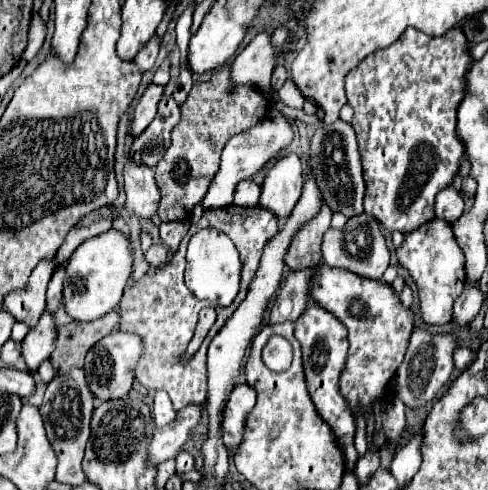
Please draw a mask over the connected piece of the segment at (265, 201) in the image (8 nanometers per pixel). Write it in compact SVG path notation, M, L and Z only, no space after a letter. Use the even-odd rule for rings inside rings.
M296 154L278 158L278 162L268 170L262 192L260 206L268 208L278 218L288 218L302 194L302 164Z

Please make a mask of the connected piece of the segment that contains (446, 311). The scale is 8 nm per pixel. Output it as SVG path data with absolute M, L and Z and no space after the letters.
M430 220L406 234L404 244L396 250L398 264L404 266L418 286L422 318L426 324L446 324L452 320L452 308L456 298L464 290L466 270L464 270L464 252L460 250L450 222Z

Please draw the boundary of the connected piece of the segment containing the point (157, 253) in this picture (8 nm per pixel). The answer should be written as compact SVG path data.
M154 244L146 254L144 258L148 260L148 264L152 264L154 268L162 268L166 262L168 262L168 248L164 244Z

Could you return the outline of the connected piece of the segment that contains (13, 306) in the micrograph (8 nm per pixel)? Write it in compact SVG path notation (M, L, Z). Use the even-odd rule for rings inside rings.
M56 258L40 260L40 264L32 270L30 282L22 288L22 292L8 294L8 298L4 300L4 310L12 312L16 320L24 320L28 322L28 326L34 326L46 306L46 286L54 272L54 264Z

